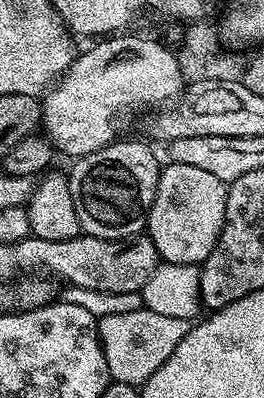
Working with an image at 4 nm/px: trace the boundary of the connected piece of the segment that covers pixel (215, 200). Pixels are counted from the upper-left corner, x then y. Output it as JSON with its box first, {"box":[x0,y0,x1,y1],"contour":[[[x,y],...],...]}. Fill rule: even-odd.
{"box":[147,162,227,265],"contour":[[[166,162],[157,178],[155,201],[149,210],[147,234],[167,263],[200,265],[215,249],[225,224],[227,184],[203,169],[182,163]]]}

